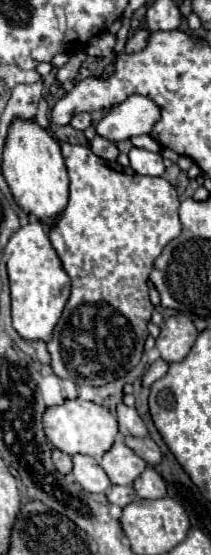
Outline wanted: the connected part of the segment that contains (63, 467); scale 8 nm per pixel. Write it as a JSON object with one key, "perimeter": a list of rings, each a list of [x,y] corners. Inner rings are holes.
{"perimeter":[[[53,449],[53,463],[55,463],[55,467],[57,467],[57,471],[59,473],[69,473],[71,469],[73,469],[73,463],[71,463],[71,457],[69,455],[65,455],[65,453],[61,453],[59,449]]]}

